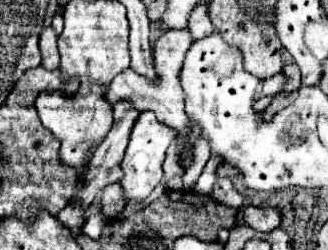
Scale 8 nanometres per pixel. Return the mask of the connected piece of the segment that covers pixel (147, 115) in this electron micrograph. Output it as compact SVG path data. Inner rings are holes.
M140 112L138 120L134 122L130 142L128 142L128 148L124 152L124 160L120 164L120 168L124 172L124 176L120 180L120 186L122 186L126 202L144 200L160 184L160 180L162 180L162 162L164 162L166 150L168 150L172 140L174 140L172 128L166 128L162 122L158 122L154 112Z

